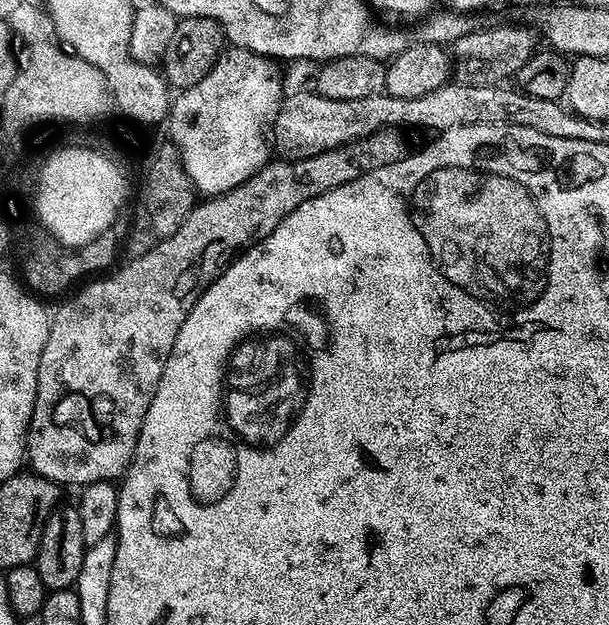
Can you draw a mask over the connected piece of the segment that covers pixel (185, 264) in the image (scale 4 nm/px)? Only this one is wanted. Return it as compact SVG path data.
M396 127L379 129L378 132L371 133L368 137L360 137L356 141L350 142L349 145L339 145L330 151L322 151L322 155L310 155L306 159L298 159L297 161L291 159L269 160L267 165L263 165L254 176L246 179L238 187L193 205L190 215L186 215L182 227L178 227L178 231L174 231L174 235L159 238L156 246L150 251L146 251L146 255L131 258L127 262L129 265L122 266L120 270L117 268L115 271L88 283L93 283L93 285L85 284L83 286L85 289L77 297L70 298L57 313L53 312L50 317L46 347L42 347L42 359L38 363L38 387L34 399L32 422L28 425L26 438L26 461L31 472L35 473L37 477L50 479L55 485L61 487L67 487L67 485L83 487L95 481L115 482L117 479L123 478L124 474L128 472L128 466L132 464L132 456L136 450L138 435L142 431L142 423L146 419L146 411L150 411L150 399L154 399L154 391L158 391L158 379L162 379L162 367L166 367L166 359L170 359L170 351L174 351L174 339L178 339L178 331L182 331L182 323L186 323L186 315L190 315L194 303L198 303L198 299L212 286L213 281L245 249L250 249L257 241L266 239L266 235L270 235L274 231L274 227L278 227L278 223L282 223L282 219L286 219L286 215L290 215L290 211L294 211L294 207L302 207L302 203L306 203L306 199L326 195L326 191L333 192L334 187L342 187L342 183L355 183L361 173L369 173L378 167L398 163L406 155L404 137L399 132L401 130Z

